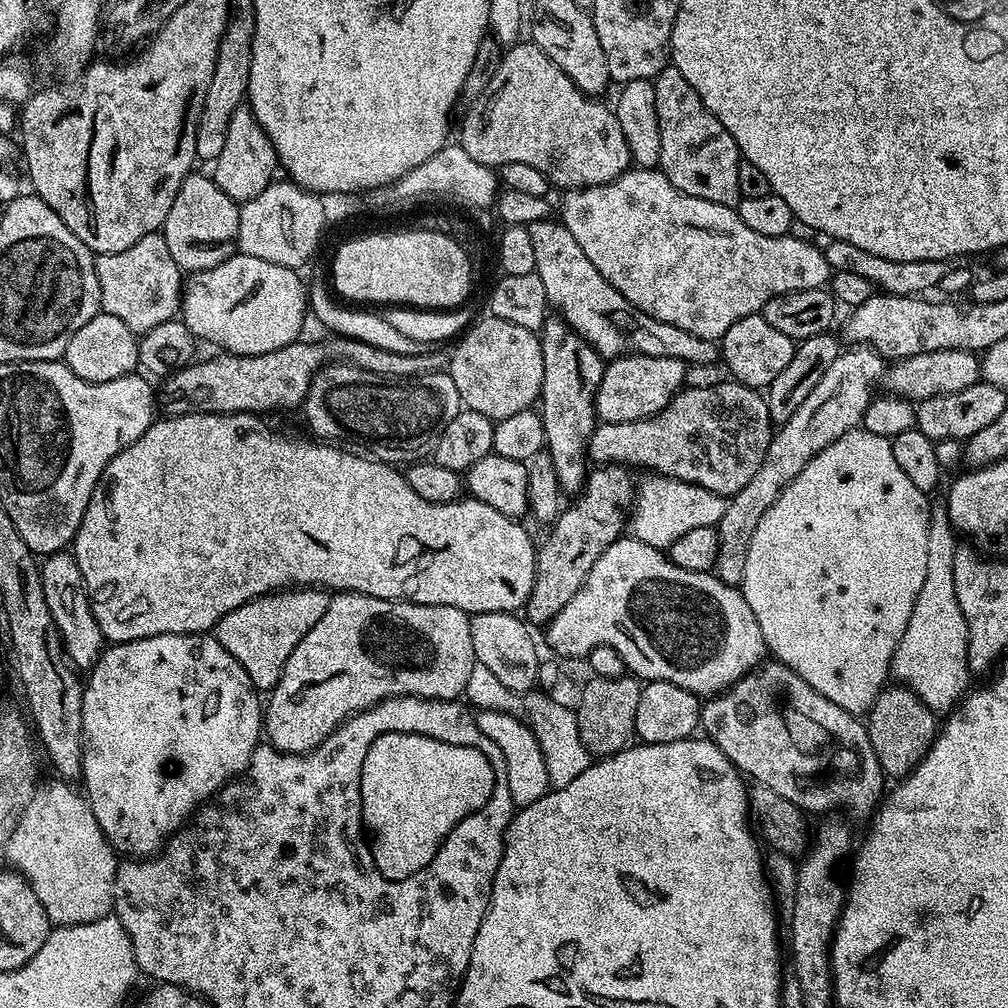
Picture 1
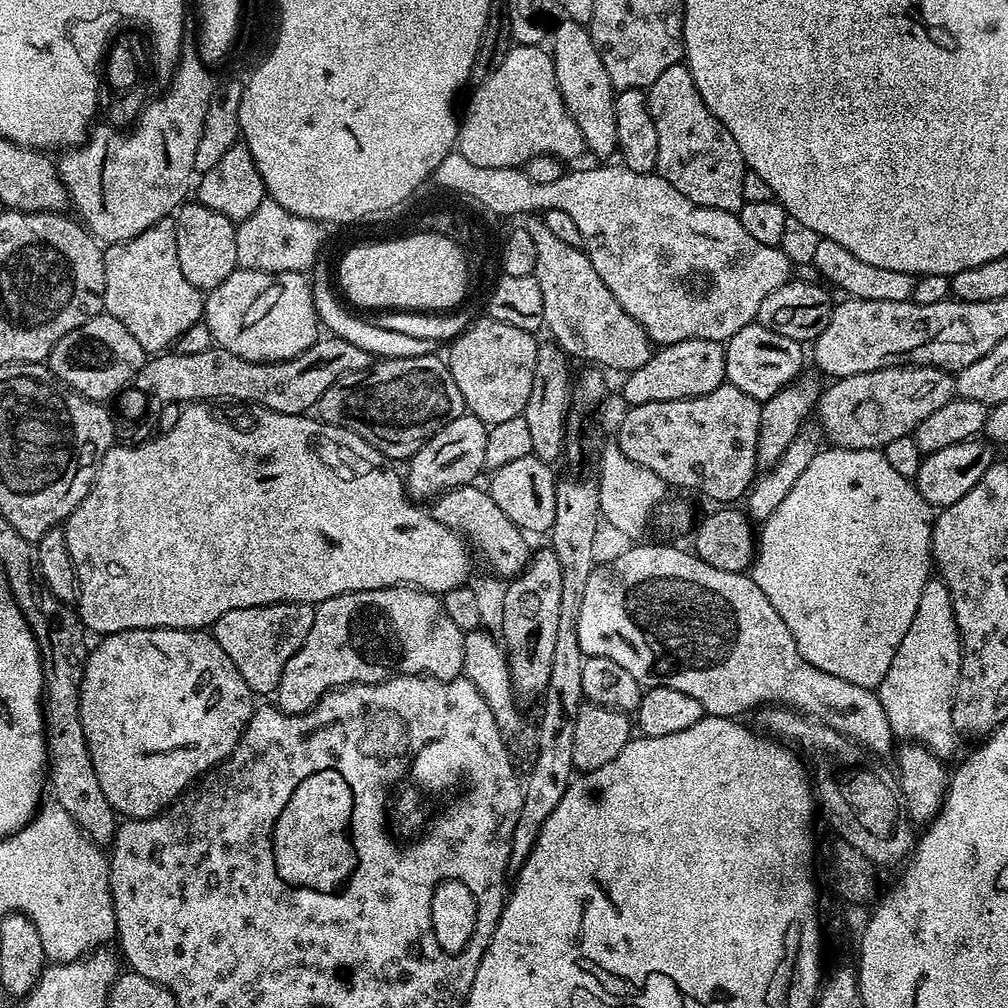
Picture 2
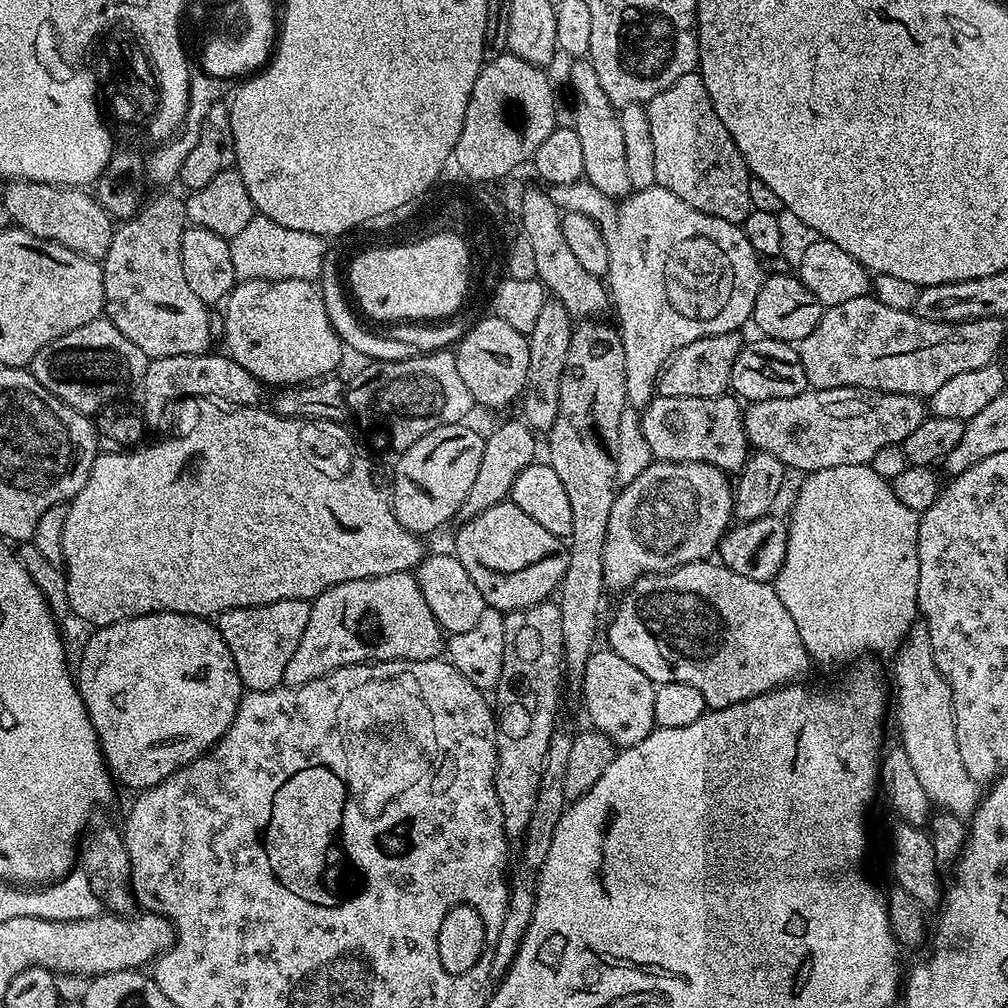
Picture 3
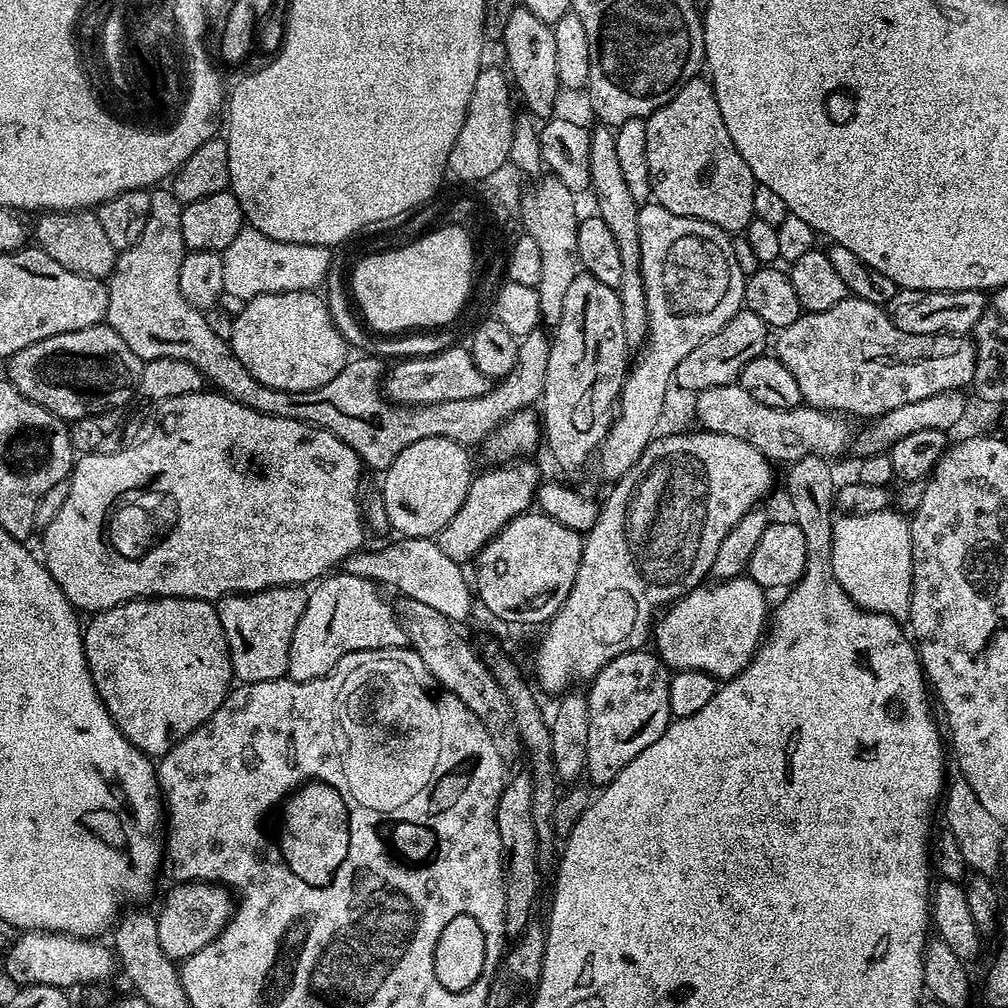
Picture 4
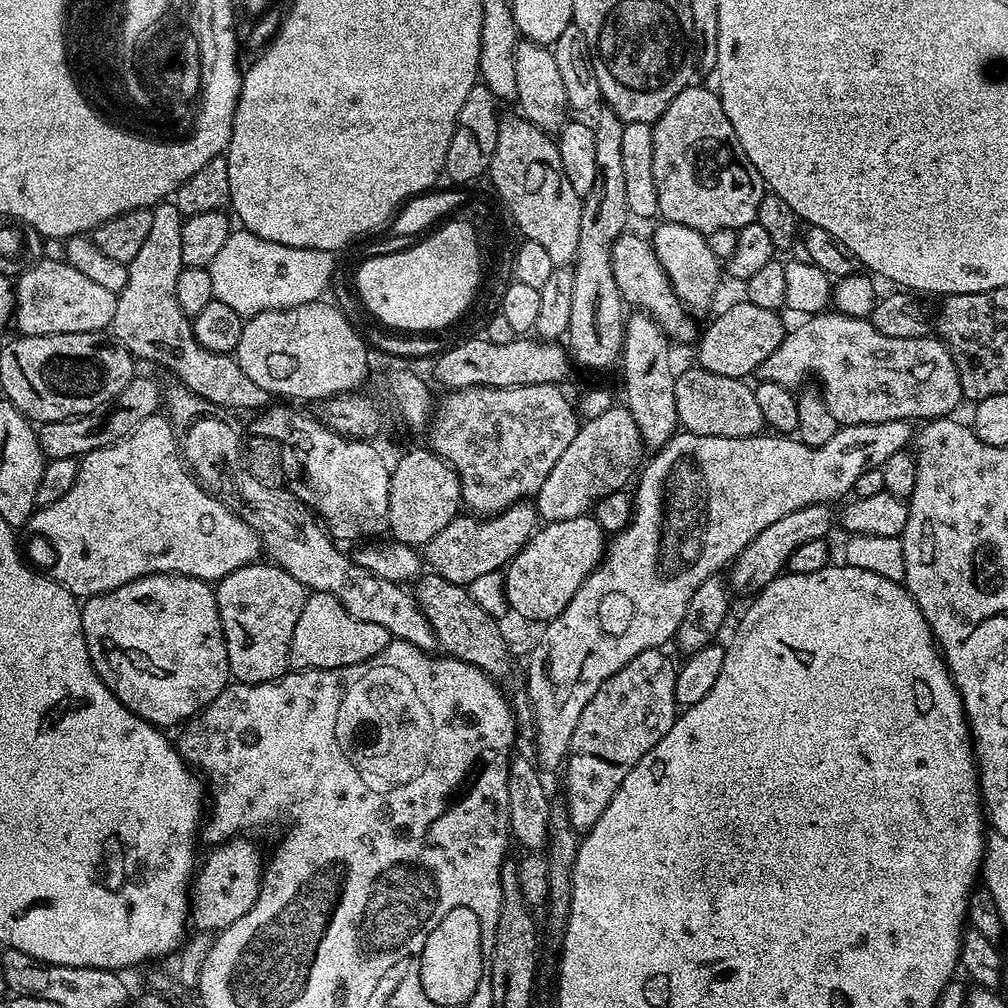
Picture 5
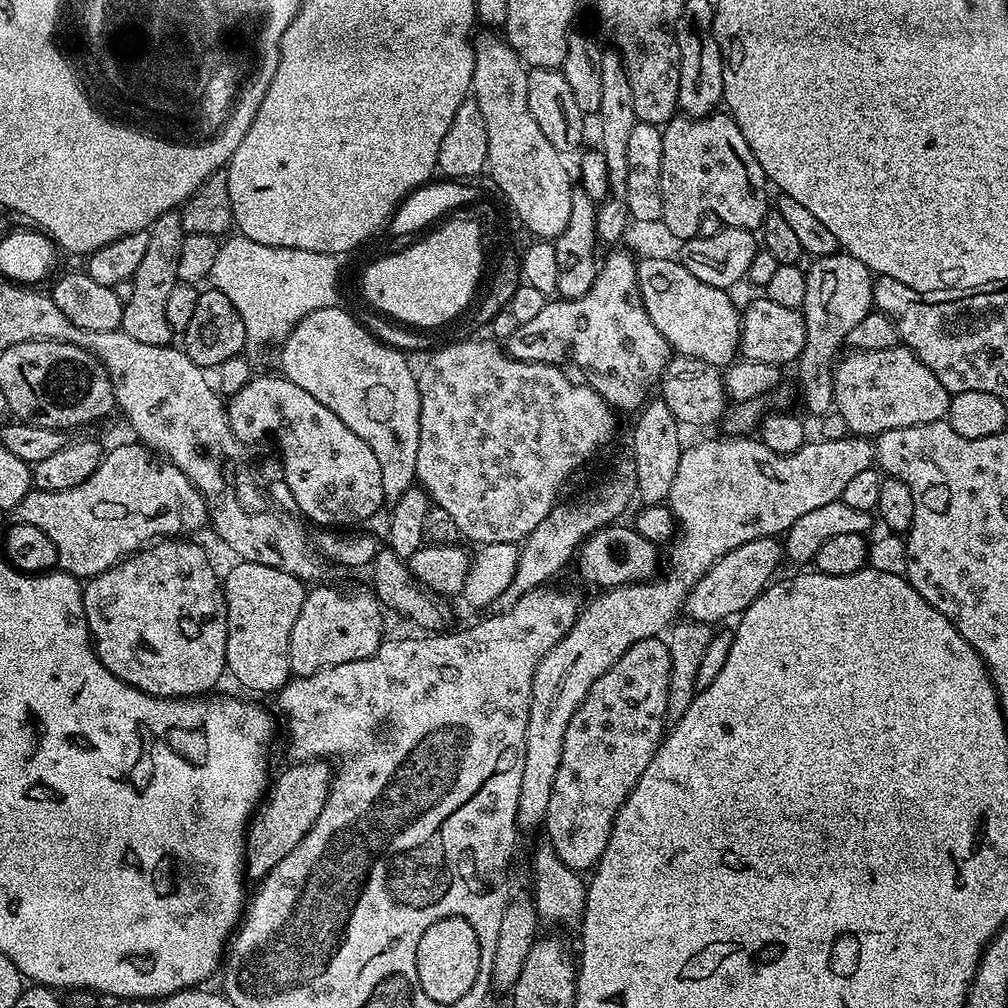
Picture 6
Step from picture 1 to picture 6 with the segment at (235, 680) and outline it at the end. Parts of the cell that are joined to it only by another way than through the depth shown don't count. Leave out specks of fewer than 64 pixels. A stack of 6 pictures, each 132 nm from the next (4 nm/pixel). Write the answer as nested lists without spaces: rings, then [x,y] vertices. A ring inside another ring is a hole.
[[[160,538],[141,548],[138,552],[124,557],[120,563],[115,564],[110,570],[102,574],[91,577],[83,585],[84,590],[84,617],[88,623],[88,634],[92,638],[92,643],[96,650],[96,656],[122,682],[134,686],[151,696],[170,696],[173,698],[187,698],[190,696],[202,696],[213,691],[212,688],[223,676],[226,676],[226,634],[228,633],[228,611],[224,601],[224,589],[221,577],[216,577],[216,572],[212,569],[212,564],[208,561],[208,556],[204,553],[204,548],[200,544],[195,544],[192,538]]]

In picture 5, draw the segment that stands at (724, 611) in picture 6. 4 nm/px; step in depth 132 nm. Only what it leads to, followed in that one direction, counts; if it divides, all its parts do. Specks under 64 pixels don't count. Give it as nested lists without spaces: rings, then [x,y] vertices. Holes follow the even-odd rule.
[[[808,504],[804,508],[794,510],[794,514],[786,514],[786,518],[778,518],[778,522],[770,522],[770,526],[752,539],[732,561],[732,573],[727,573],[726,576],[731,591],[755,594],[777,579],[785,571],[790,554],[795,548],[802,546],[802,542],[822,540],[829,535],[827,532],[832,528],[832,520],[834,524],[832,510],[832,504]]]

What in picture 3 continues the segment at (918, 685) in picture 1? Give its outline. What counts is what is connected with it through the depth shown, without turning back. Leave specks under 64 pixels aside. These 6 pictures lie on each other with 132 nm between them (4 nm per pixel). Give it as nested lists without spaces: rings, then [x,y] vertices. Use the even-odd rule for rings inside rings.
[[[922,618],[910,626],[906,638],[894,649],[890,700],[896,703],[896,724],[900,727],[899,747],[906,750],[910,766],[922,790],[937,809],[971,818],[982,799],[981,785],[966,771],[958,751],[958,734],[954,726],[954,702],[946,678],[934,662],[930,630]]]

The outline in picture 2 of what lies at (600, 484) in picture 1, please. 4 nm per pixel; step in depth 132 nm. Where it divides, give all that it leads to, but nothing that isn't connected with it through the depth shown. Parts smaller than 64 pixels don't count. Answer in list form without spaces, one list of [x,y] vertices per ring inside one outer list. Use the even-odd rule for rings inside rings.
[[[544,546],[541,552],[533,551],[530,563],[519,576],[507,581],[508,589],[504,592],[504,601],[500,604],[500,632],[503,647],[506,649],[512,691],[521,701],[543,697],[550,682],[550,666],[554,662],[554,641],[558,638],[558,614],[562,610],[562,566],[552,552]]]

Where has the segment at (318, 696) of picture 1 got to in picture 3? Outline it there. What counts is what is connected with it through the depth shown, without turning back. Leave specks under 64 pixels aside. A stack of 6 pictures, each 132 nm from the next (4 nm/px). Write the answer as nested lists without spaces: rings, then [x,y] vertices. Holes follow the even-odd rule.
[[[411,571],[342,582],[317,596],[311,606],[310,622],[306,622],[302,642],[298,642],[298,650],[294,650],[290,662],[286,662],[284,684],[290,688],[300,688],[306,682],[314,682],[351,664],[374,664],[377,660],[434,660],[446,648],[445,633],[427,606],[417,577]]]

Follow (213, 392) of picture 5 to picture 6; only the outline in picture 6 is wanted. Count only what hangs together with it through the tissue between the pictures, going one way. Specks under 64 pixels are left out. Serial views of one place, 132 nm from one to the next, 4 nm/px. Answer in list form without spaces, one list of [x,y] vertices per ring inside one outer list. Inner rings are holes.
[[[179,211],[163,212],[147,229],[150,243],[146,254],[133,274],[131,281],[134,295],[124,304],[124,313],[119,331],[130,334],[137,342],[146,342],[149,346],[171,345],[174,333],[170,322],[166,322],[166,301],[170,299],[170,290],[178,283],[178,254],[182,254],[182,242],[185,230]]]

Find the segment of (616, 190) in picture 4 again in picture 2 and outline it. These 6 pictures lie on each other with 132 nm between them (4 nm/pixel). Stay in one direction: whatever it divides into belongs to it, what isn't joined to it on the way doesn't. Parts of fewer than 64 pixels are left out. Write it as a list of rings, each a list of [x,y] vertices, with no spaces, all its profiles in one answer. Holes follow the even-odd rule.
[[[564,18],[561,21],[550,36],[550,55],[556,67],[558,90],[570,118],[574,118],[578,130],[582,130],[585,149],[600,159],[597,161],[604,162],[618,152],[618,122],[614,122],[617,89],[610,82],[610,74],[606,74],[606,66],[602,66],[602,58],[592,40],[591,31],[573,20]]]

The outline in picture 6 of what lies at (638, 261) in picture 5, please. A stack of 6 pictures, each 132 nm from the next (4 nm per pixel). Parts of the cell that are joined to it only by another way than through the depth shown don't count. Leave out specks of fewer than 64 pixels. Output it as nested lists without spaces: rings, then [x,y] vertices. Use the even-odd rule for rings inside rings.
[[[643,258],[637,263],[637,284],[641,300],[658,333],[671,349],[681,356],[698,358],[707,364],[727,366],[740,351],[741,309],[729,293],[718,286],[698,282],[694,274],[680,264],[679,259]]]

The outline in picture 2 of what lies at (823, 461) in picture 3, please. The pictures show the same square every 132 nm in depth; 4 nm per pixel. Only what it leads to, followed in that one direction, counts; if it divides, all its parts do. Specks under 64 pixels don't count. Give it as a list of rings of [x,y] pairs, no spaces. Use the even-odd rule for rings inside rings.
[[[897,366],[866,374],[842,376],[823,389],[814,412],[820,415],[819,427],[829,445],[850,450],[883,449],[894,438],[911,436],[912,432],[934,410],[954,398],[956,382],[953,373],[942,368]]]

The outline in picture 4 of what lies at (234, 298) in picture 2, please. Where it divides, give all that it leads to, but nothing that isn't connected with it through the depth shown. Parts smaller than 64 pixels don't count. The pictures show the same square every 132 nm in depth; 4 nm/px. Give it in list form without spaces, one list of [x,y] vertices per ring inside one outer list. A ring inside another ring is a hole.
[[[271,292],[247,301],[232,321],[232,352],[262,382],[278,390],[305,392],[326,386],[344,369],[350,348],[337,330],[323,295],[310,292]]]

